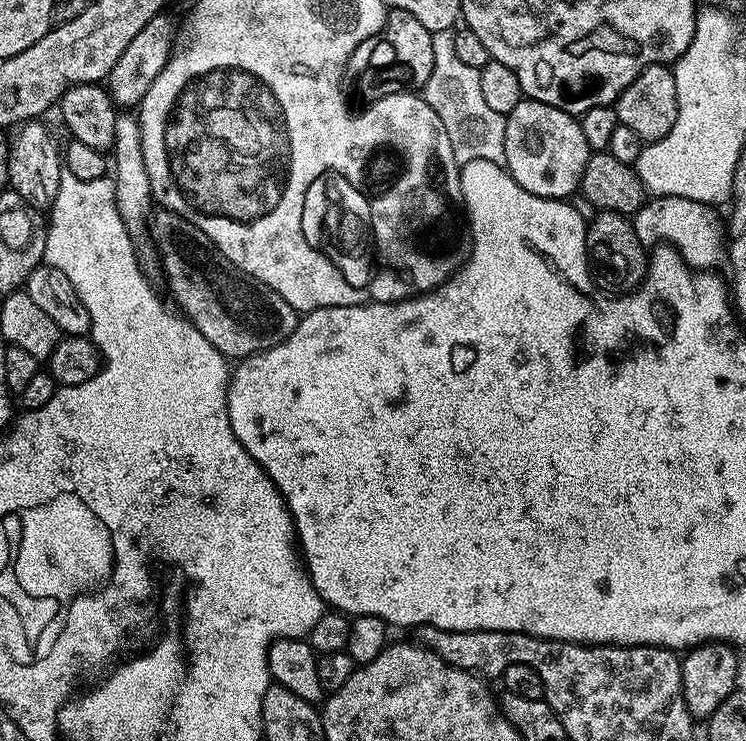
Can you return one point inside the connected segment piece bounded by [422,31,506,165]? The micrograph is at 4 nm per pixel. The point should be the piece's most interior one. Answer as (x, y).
(473, 132)

